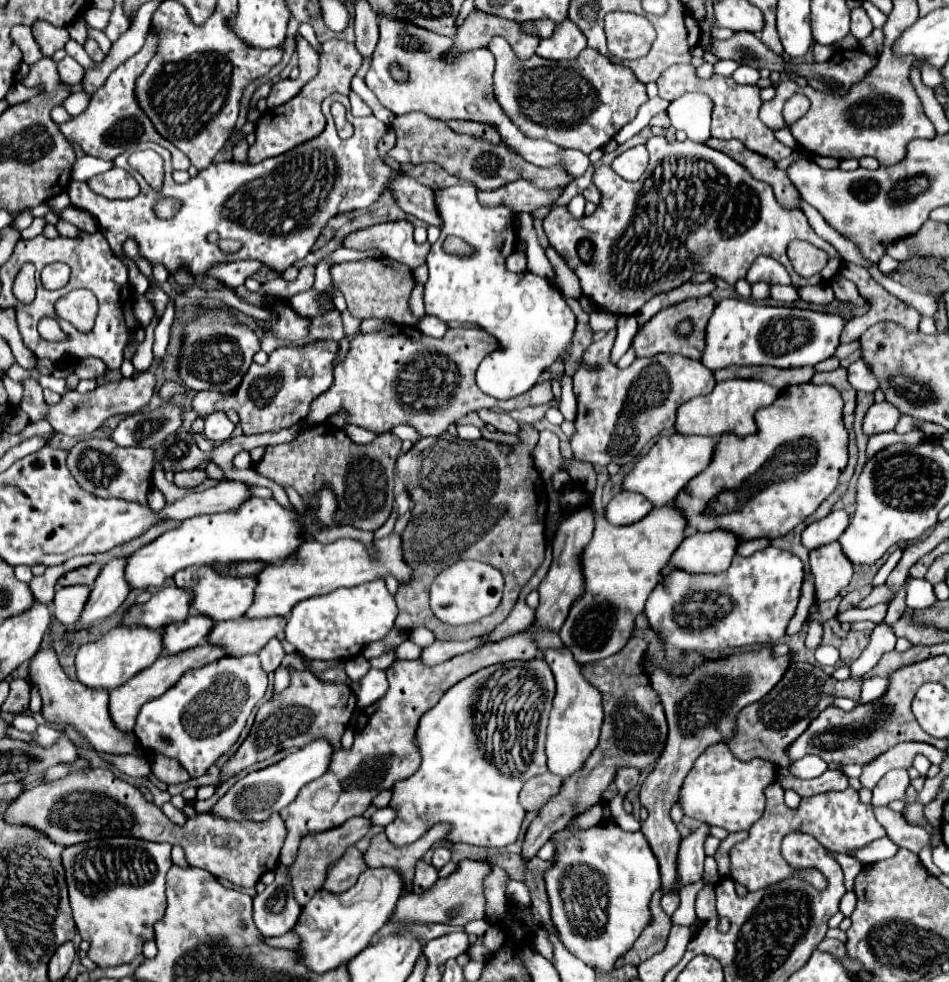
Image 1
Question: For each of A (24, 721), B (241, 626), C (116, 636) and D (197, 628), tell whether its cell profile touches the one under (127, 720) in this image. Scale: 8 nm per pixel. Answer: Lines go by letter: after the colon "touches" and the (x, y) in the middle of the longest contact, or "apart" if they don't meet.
A: apart
B: touches (217, 644)
C: touches (137, 672)
D: touches (186, 649)

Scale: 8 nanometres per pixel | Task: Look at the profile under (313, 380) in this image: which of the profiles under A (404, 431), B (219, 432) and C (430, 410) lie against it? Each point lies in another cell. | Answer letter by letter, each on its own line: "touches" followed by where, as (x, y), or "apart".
A: apart
B: touches (214, 412)
C: touches (322, 393)

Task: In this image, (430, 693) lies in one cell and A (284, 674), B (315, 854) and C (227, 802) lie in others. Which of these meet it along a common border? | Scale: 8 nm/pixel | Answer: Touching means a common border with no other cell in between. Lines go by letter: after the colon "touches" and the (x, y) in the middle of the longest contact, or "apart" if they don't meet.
A: apart
B: touches (321, 832)
C: touches (310, 782)

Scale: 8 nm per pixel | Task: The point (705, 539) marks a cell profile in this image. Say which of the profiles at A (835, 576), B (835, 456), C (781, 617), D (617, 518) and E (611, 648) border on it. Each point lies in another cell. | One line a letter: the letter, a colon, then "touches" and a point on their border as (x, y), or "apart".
A: apart
B: touches (720, 528)
C: touches (700, 573)
D: apart
E: touches (673, 552)

